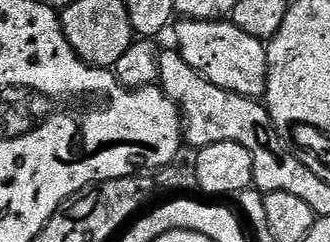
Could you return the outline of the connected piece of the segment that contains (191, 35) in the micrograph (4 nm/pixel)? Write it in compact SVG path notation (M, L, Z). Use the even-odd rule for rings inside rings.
M183 19L174 26L177 52L183 56L185 63L193 67L206 81L221 87L230 93L242 97L262 98L268 92L267 79L267 45L245 35L229 19L222 21L197 21Z

